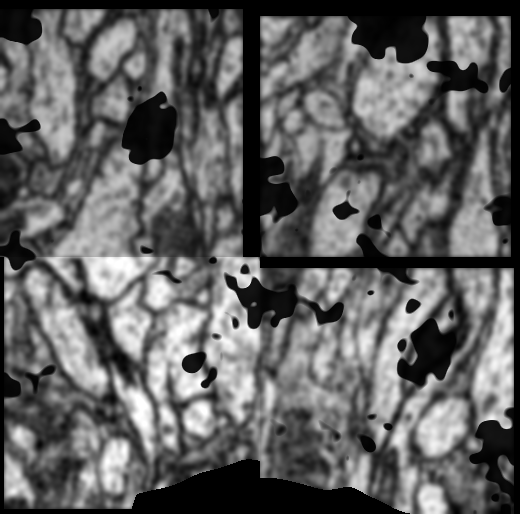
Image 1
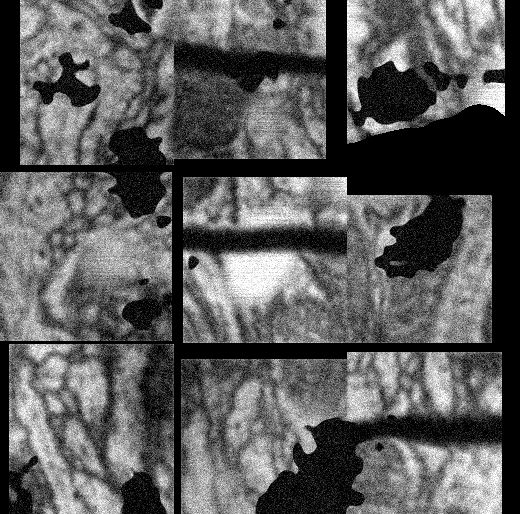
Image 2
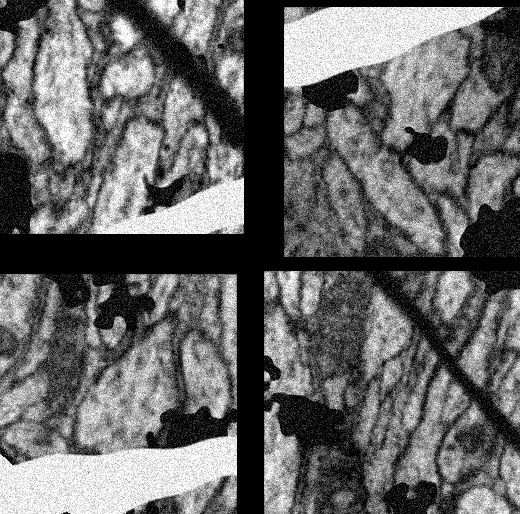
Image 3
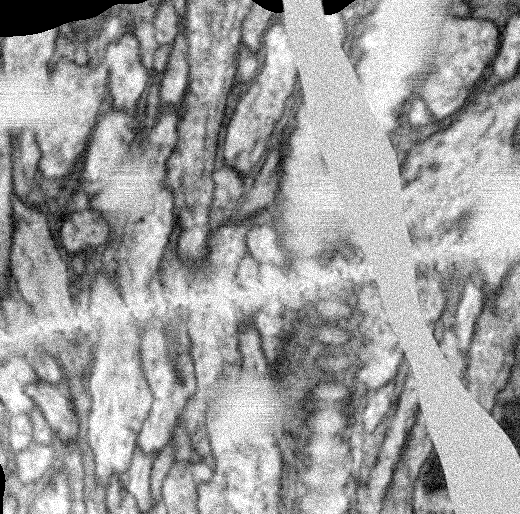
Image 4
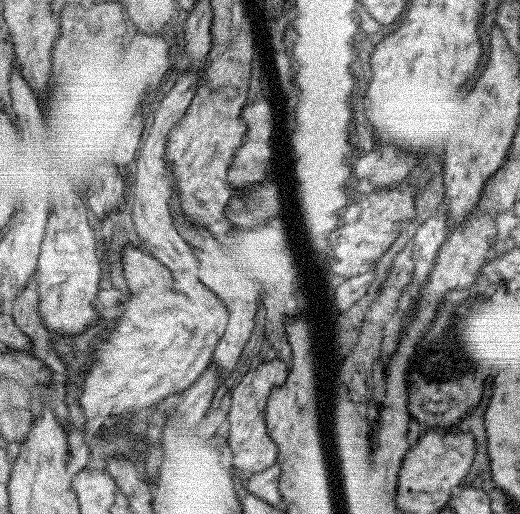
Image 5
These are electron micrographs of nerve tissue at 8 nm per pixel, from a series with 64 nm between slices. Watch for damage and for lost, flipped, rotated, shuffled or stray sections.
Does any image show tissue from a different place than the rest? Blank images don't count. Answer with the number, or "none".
2

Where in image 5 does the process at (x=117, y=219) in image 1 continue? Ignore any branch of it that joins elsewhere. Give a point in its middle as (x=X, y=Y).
(x=194, y=316)

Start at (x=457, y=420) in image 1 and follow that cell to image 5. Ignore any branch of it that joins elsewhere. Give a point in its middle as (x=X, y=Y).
(x=442, y=460)

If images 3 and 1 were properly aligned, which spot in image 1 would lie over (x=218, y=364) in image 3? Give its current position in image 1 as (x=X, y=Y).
(x=482, y=34)

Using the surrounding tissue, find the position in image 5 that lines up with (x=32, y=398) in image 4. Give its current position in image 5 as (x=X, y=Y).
(x=7, y=370)

